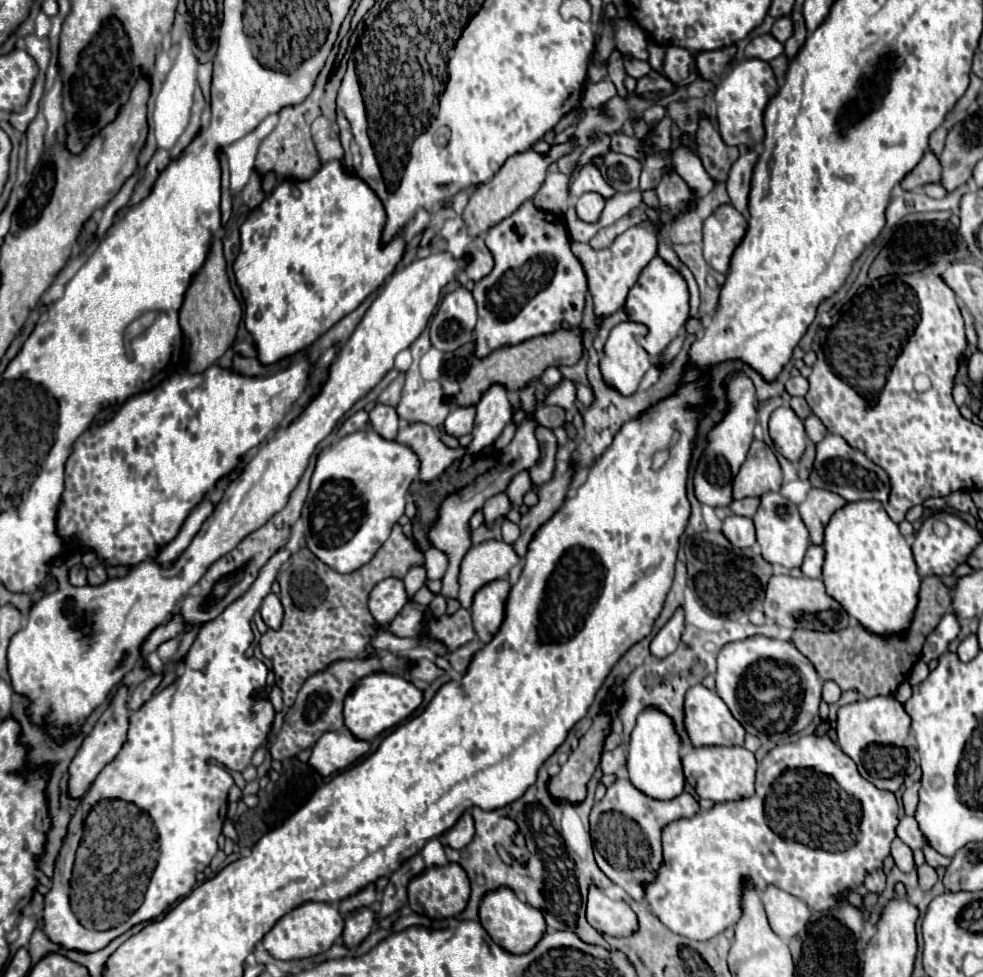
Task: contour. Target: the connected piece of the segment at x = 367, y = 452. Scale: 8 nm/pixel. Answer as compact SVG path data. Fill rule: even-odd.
M374 429L356 431L342 437L338 443L324 447L312 473L310 495L306 497L302 515L308 549L338 573L352 573L358 567L366 565L374 557L378 547L388 539L392 525L398 523L398 517L404 515L406 491L416 479L418 471L420 461L416 459L416 455L412 455L412 451L408 451L408 447L398 441L382 439Z

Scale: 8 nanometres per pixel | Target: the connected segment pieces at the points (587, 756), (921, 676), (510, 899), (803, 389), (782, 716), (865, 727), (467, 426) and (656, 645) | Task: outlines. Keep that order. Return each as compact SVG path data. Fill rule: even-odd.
M598 715L590 731L580 739L576 751L560 767L560 773L550 777L548 793L554 801L582 803L586 799L586 783L600 763L600 751L606 735L610 733L610 715Z
M918 660L910 671L908 682L911 686L918 685L918 683L924 681L924 679L926 679L929 674L930 670L927 664L924 663L922 660Z
M502 887L496 891L486 893L486 897L482 899L480 905L480 923L482 927L488 931L488 935L492 937L492 941L496 945L500 945L504 951L514 953L514 955L522 955L532 951L532 947L542 939L542 935L546 933L546 921L544 915L534 909L532 905L520 901L510 889Z
M790 377L788 381L786 381L786 391L788 391L788 395L798 395L798 397L804 397L806 393L808 393L808 379L804 379L804 377Z
M748 637L722 647L718 653L716 693L740 721L746 733L762 741L778 743L806 729L818 715L822 681L816 669L790 641L774 641L768 637Z
M892 695L888 697L872 697L872 699L860 699L856 703L844 705L838 709L838 725L836 725L836 733L838 733L838 745L840 749L856 763L858 773L868 779L870 783L874 783L878 789L886 789L886 791L898 791L904 775L906 775L906 767L908 767L908 735L910 735L910 717L904 711L902 703L898 703Z
M452 407L444 421L444 431L452 437L468 435L474 427L474 413L474 407Z
M678 609L674 613L674 617L658 631L658 635L652 639L650 643L650 653L656 657L656 659L664 659L666 655L674 653L678 643L680 643L680 635L682 635L682 629L684 629L684 611Z

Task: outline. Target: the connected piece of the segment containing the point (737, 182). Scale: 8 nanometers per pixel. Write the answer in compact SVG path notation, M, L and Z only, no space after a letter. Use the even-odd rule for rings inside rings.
M746 151L738 157L738 161L732 165L728 181L726 181L726 191L728 197L734 205L736 211L744 213L748 209L748 193L750 193L750 179L752 179L752 169L756 165L758 155L754 151Z

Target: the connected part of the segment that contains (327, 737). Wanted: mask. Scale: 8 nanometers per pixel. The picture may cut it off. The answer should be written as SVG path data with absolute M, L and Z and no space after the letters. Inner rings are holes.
M328 731L312 747L312 755L308 763L322 777L328 777L336 771L346 769L364 753L368 753L368 743L356 739L350 731L342 731L342 733Z

